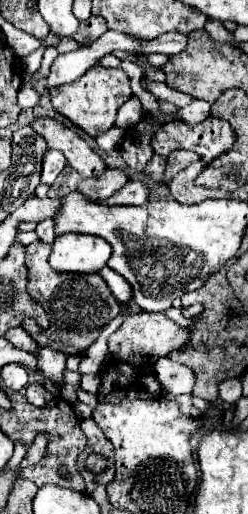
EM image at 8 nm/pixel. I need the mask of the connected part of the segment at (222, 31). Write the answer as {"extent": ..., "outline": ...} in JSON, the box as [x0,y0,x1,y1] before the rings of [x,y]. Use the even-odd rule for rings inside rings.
{"extent":[206,20,232,42],"outline":[[[208,20],[206,24],[208,32],[214,36],[214,40],[222,40],[222,42],[232,42],[232,34],[222,26],[222,22],[216,22],[216,20]]]}

